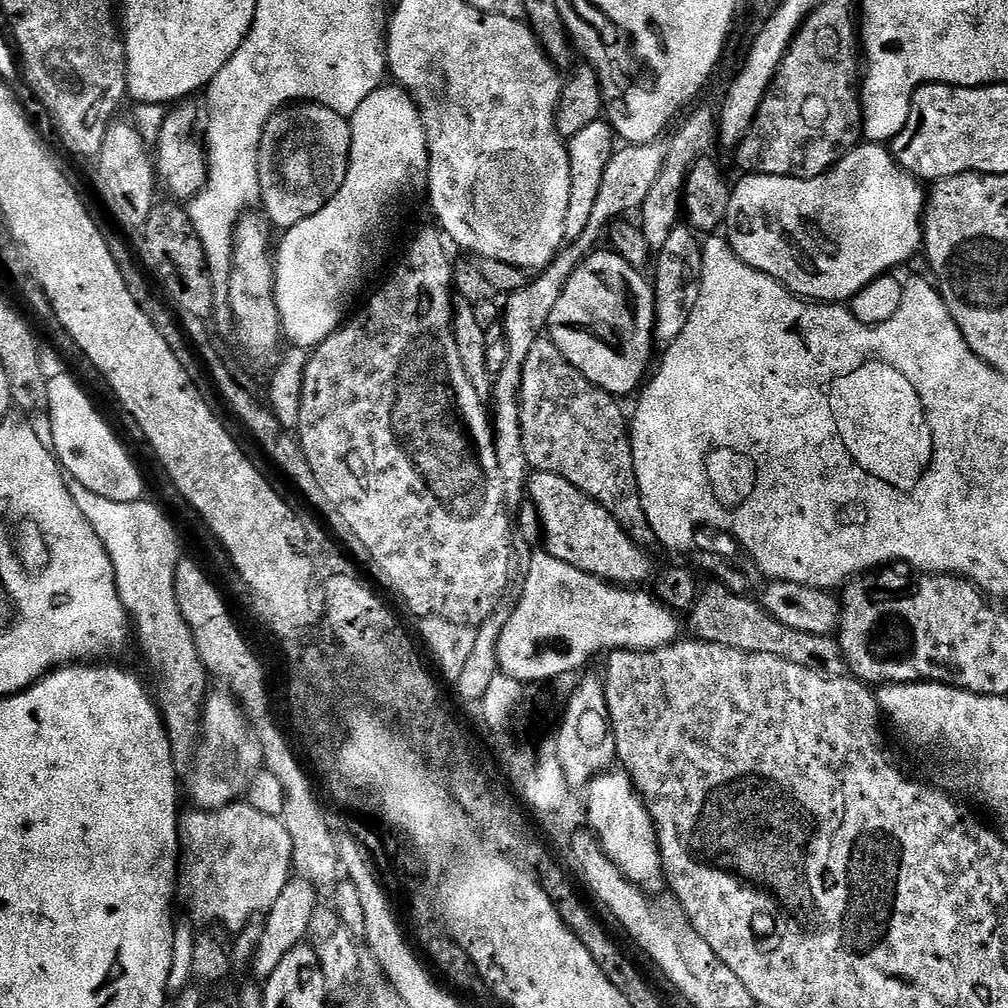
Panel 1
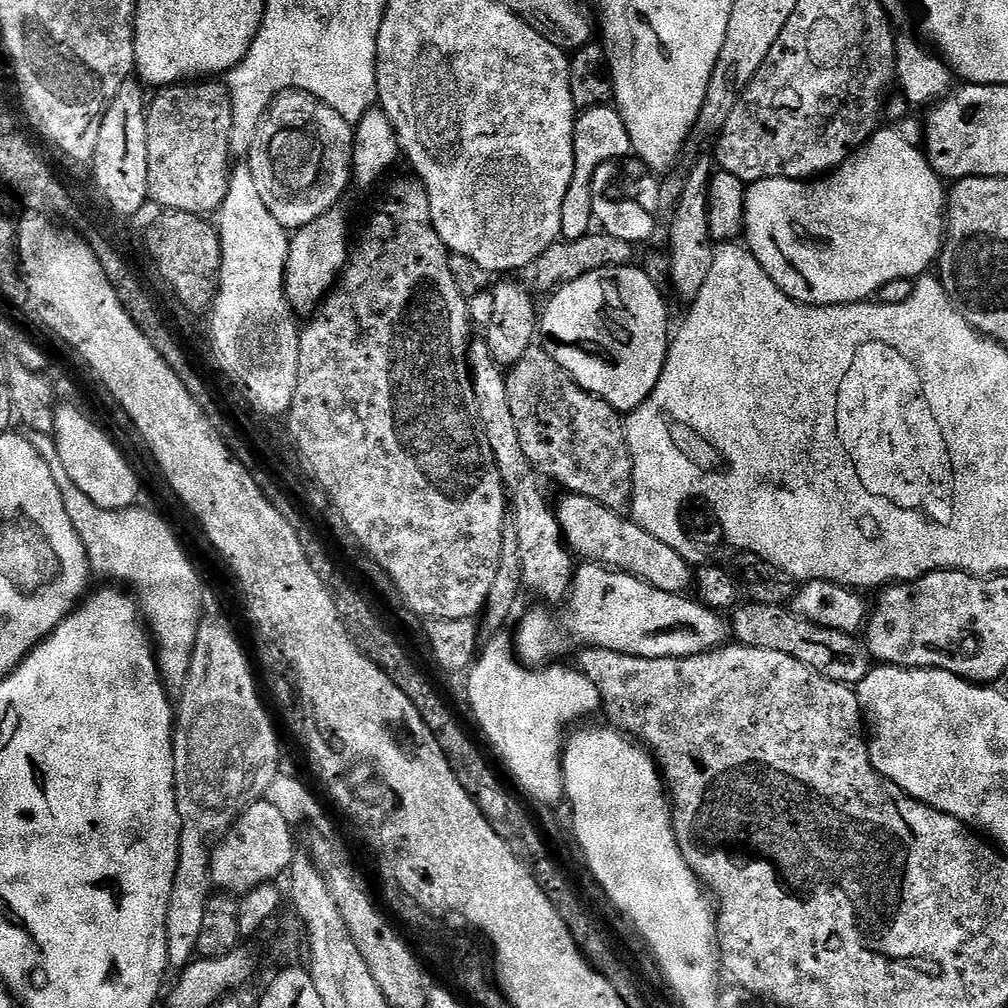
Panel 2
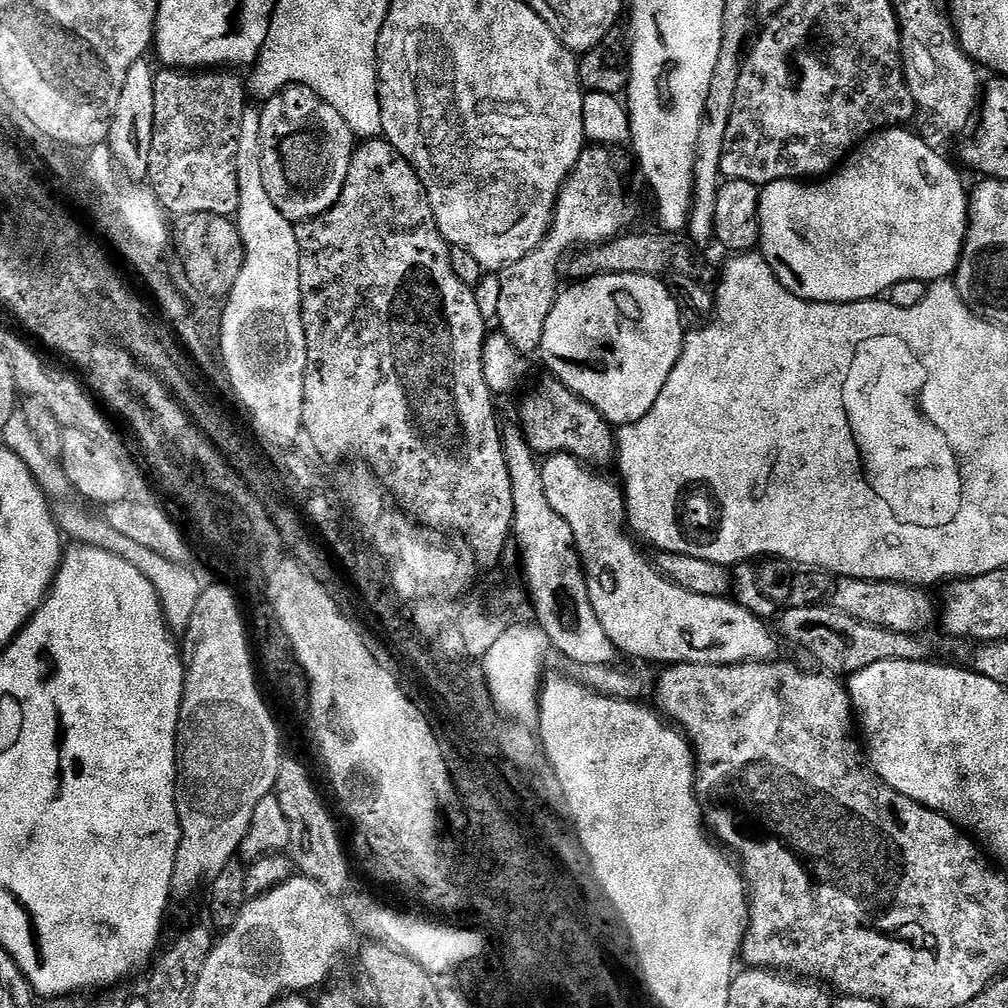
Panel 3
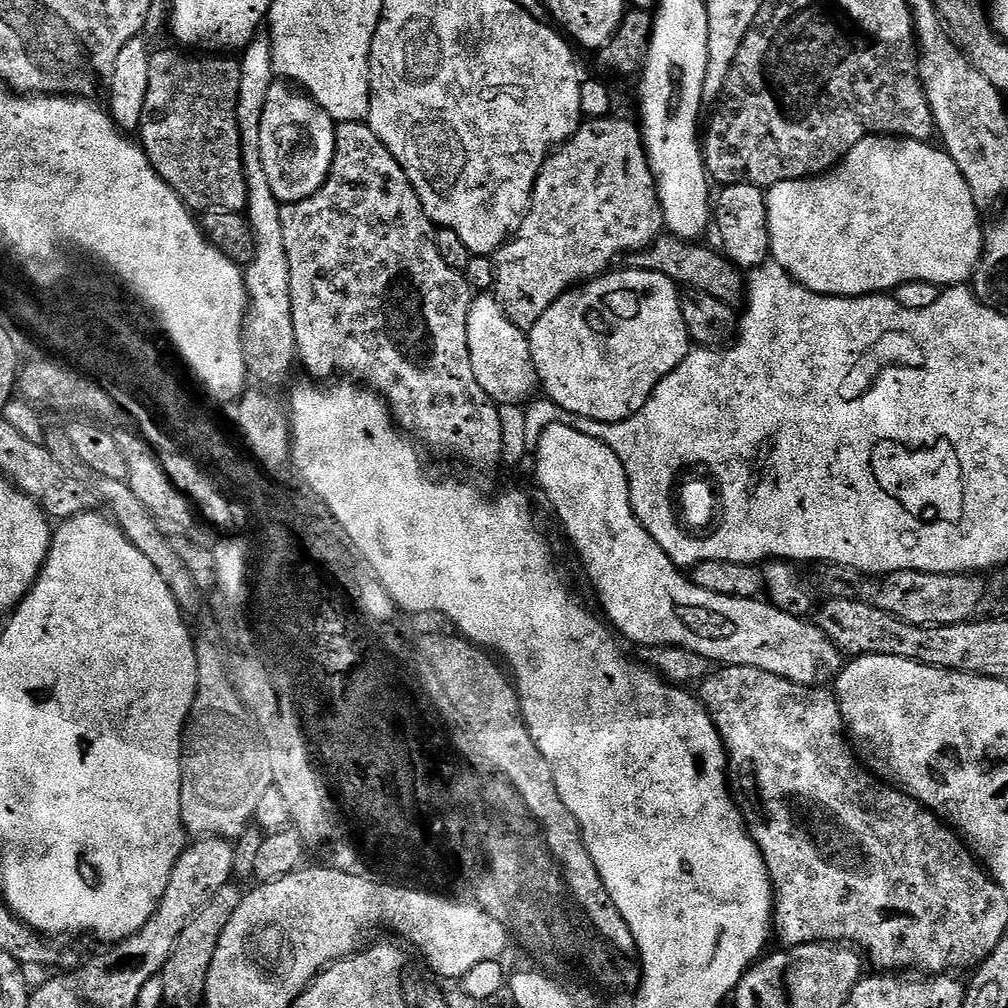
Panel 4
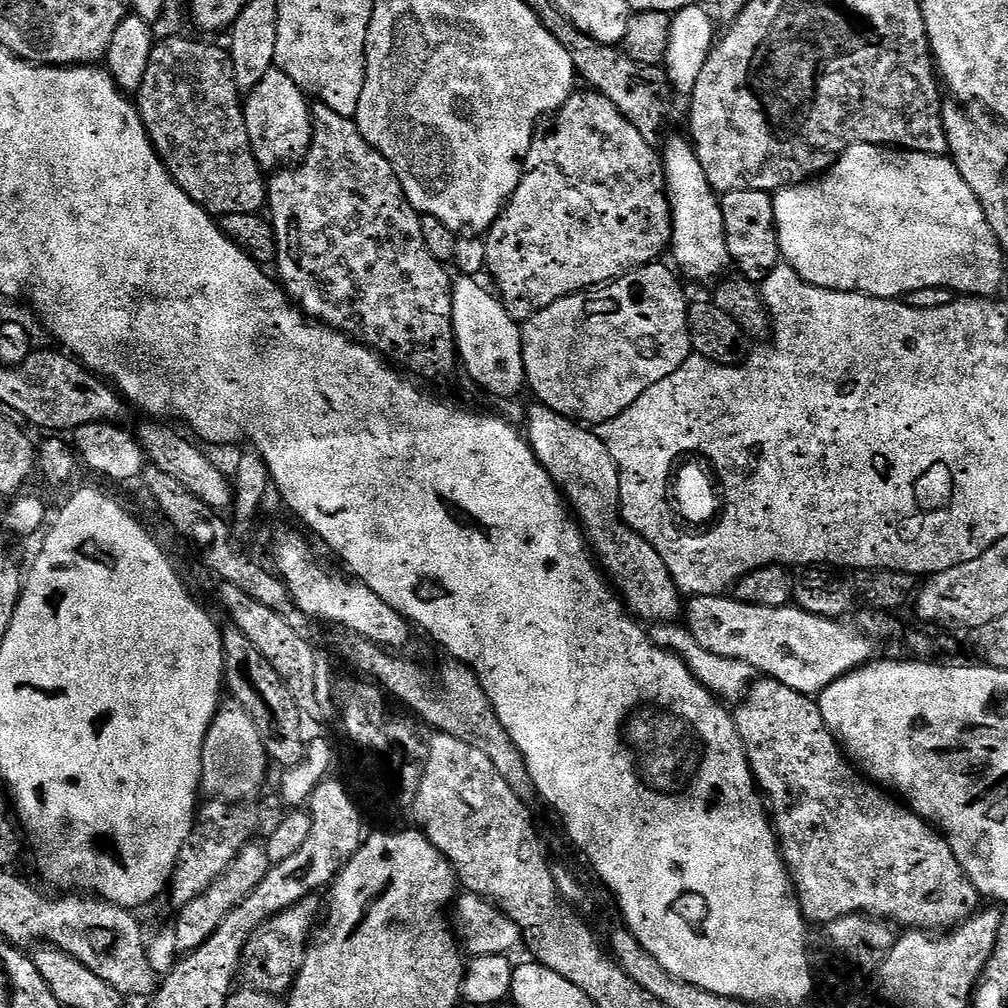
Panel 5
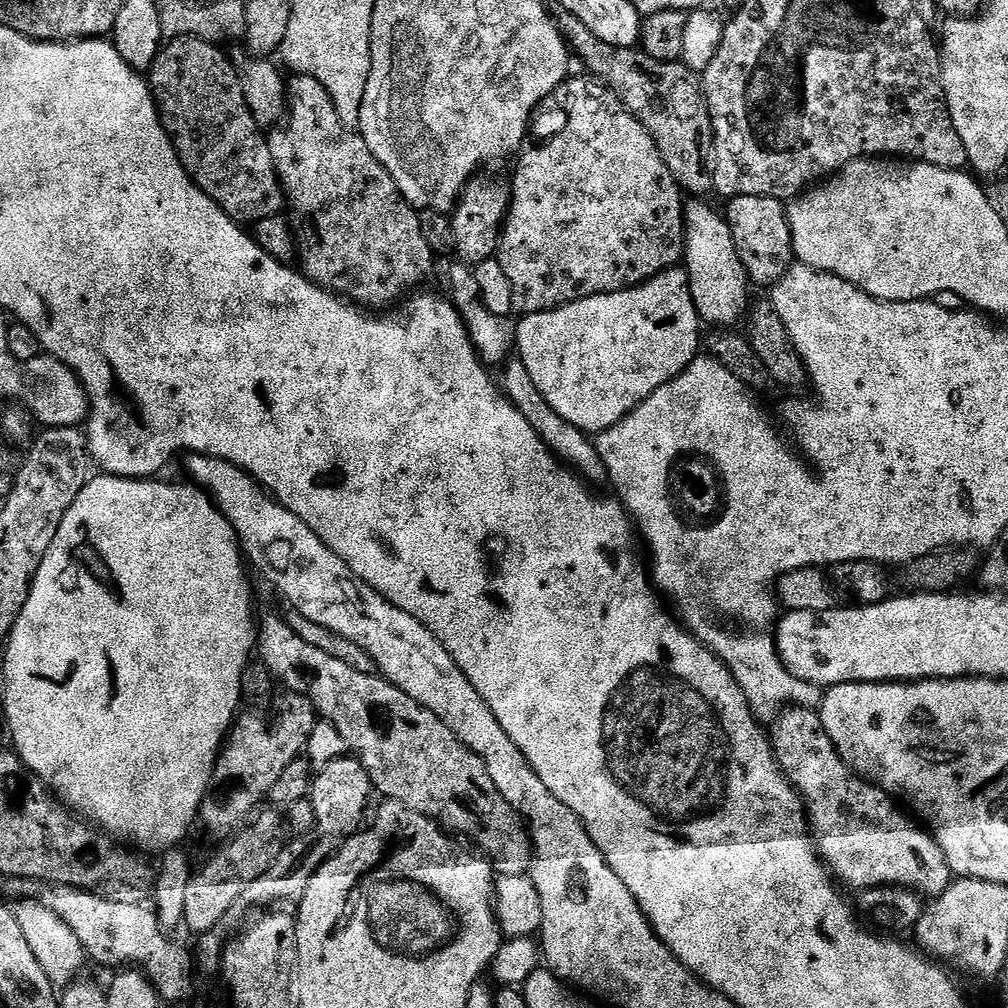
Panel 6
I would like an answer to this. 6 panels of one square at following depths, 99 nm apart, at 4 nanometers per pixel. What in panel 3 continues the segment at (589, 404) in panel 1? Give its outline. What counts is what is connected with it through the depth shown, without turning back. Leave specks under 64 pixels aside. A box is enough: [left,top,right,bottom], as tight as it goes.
[518,378,617,466]

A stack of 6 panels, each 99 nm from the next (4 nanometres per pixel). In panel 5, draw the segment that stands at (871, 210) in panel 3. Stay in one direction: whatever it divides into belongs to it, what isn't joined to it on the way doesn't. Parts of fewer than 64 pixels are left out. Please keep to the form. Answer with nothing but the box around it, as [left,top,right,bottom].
[774,144,1005,300]

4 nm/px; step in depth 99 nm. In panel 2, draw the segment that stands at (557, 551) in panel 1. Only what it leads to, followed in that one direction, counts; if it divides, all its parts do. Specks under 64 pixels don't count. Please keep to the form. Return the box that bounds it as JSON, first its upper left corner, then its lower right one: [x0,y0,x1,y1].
[558,494,694,596]

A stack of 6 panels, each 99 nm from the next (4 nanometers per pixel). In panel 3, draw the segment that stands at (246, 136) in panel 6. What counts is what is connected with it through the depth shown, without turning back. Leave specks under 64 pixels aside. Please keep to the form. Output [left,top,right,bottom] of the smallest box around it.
[146,67,246,218]

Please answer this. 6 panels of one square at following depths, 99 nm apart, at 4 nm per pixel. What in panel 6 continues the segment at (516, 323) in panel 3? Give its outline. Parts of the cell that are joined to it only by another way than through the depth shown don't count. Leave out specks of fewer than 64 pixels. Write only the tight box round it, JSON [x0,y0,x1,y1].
[495,78,686,317]

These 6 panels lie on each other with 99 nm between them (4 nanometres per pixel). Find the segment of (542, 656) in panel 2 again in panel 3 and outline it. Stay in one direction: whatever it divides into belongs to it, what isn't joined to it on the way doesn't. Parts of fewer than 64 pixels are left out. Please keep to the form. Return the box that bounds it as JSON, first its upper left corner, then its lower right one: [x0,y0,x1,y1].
[540,452,781,666]

